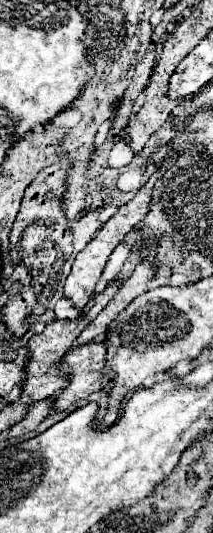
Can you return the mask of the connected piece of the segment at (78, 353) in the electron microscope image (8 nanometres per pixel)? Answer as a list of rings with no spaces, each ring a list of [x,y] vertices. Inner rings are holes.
[[[90,342],[74,346],[66,358],[62,358],[62,370],[70,374],[70,384],[58,396],[54,396],[54,410],[68,410],[72,404],[86,400],[92,392],[108,388],[112,372],[106,368],[106,344]]]

